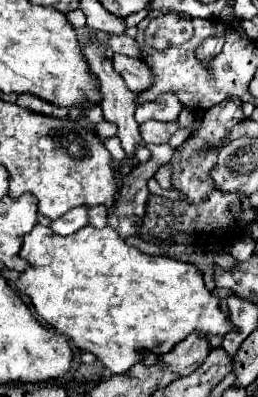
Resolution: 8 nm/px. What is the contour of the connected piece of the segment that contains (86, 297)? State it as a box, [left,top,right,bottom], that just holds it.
[18,224,236,374]

